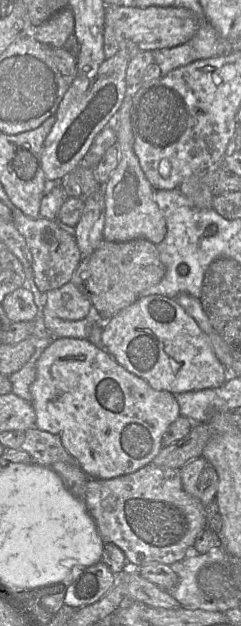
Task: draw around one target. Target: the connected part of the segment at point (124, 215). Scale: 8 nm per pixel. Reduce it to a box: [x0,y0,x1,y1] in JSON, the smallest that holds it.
[103,86,167,245]

